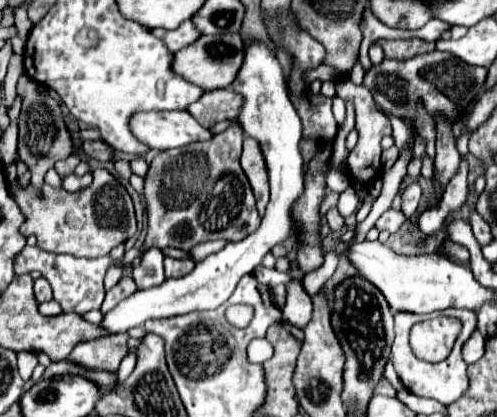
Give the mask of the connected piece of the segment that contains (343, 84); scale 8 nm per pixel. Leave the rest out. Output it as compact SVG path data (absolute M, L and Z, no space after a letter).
M343 77L341 81L337 81L337 95L343 97L345 101L351 101L353 107L355 107L359 141L357 141L357 147L353 151L349 151L349 157L347 157L349 173L361 183L371 183L379 175L379 169L381 169L381 139L385 135L391 135L391 123L383 113L379 113L375 109L373 95L371 95L371 91L367 91L367 87L355 85L355 83L351 83L351 79Z

